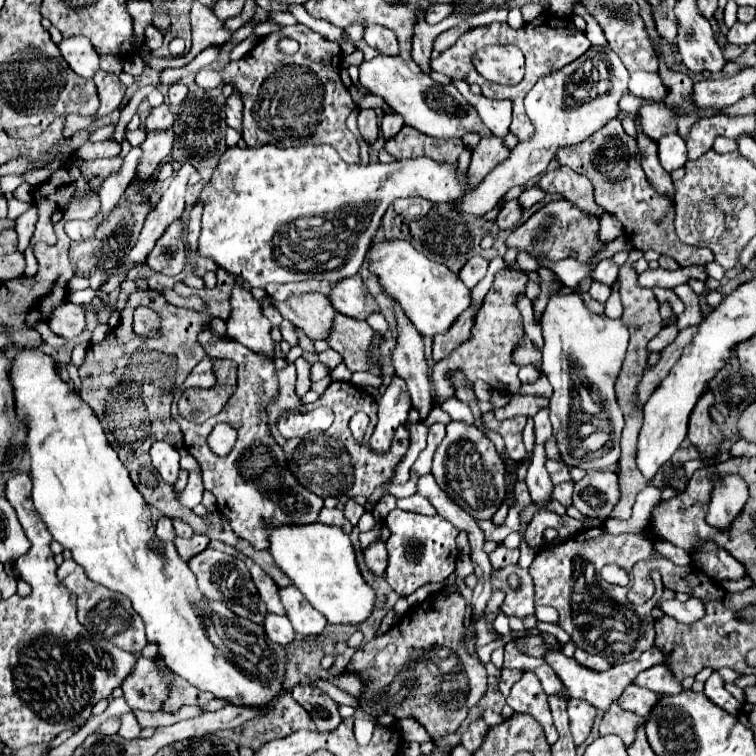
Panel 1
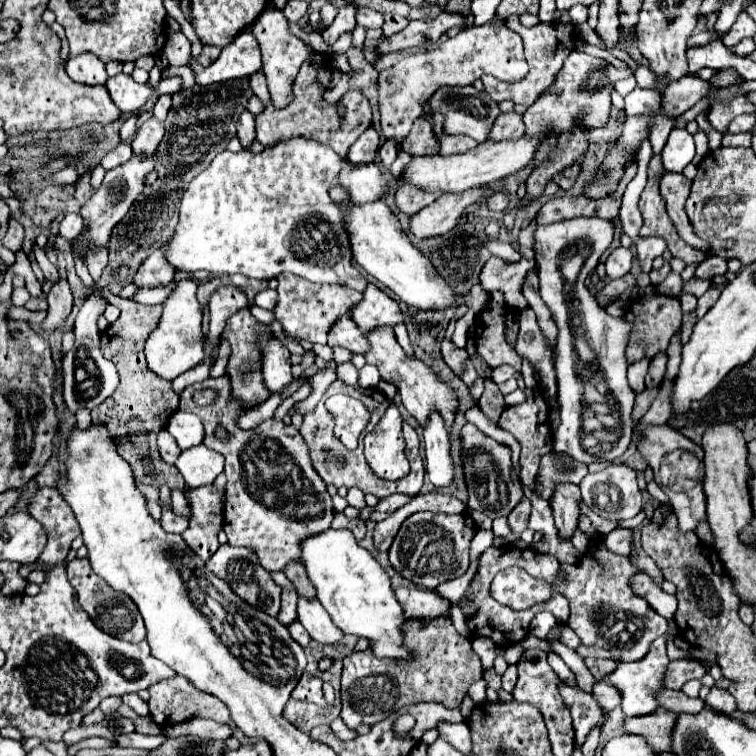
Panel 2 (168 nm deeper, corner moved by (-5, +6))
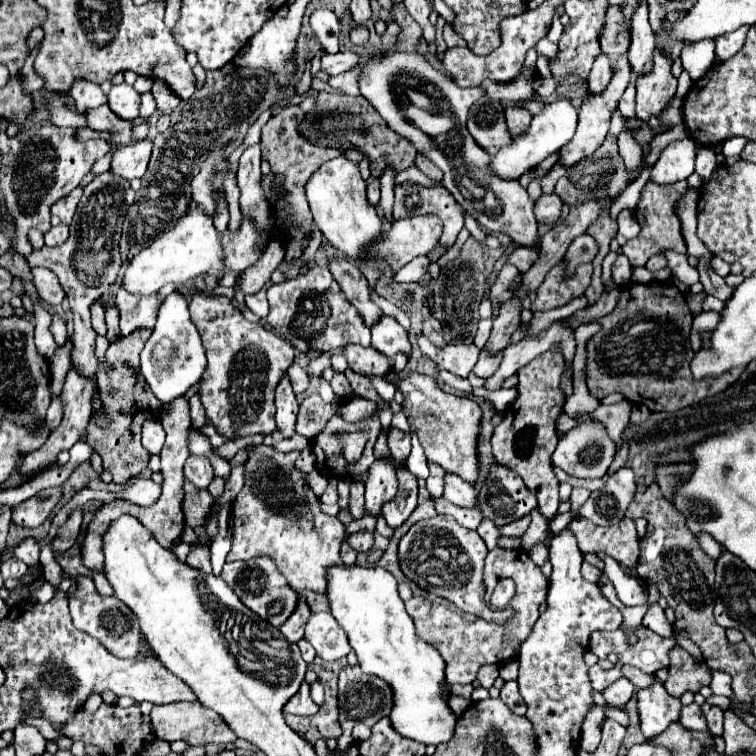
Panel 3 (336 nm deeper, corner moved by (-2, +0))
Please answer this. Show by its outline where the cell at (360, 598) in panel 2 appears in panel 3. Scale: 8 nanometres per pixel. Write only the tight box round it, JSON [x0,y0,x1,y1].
[326,564,456,746]

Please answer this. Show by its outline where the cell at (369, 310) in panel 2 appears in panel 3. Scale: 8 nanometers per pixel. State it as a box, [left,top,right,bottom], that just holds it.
[372,316,410,358]

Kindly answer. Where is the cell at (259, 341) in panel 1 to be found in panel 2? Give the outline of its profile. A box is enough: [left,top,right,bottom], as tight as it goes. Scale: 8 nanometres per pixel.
[265,338,295,394]

